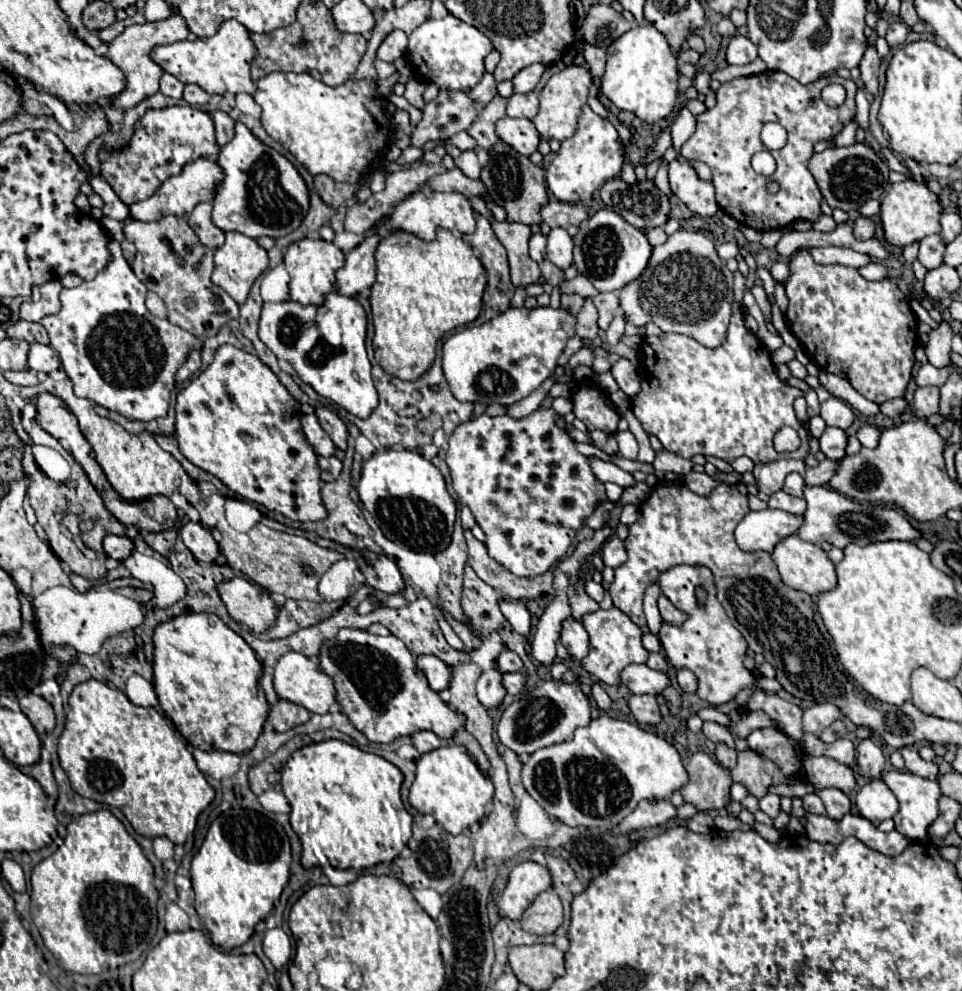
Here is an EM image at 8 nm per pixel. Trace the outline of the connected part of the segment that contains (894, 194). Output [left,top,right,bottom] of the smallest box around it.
[880,180,942,248]

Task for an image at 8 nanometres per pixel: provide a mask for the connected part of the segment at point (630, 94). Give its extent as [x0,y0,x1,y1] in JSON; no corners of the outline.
[600,24,678,124]

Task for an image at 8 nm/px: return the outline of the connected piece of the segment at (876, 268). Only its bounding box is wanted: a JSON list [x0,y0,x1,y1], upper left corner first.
[858,264,886,280]

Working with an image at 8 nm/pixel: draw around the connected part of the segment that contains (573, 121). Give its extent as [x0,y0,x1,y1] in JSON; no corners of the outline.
[532,66,592,140]

